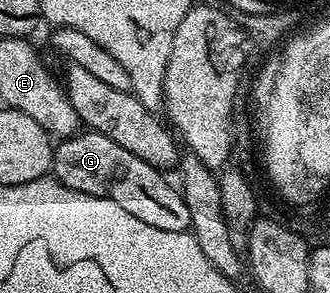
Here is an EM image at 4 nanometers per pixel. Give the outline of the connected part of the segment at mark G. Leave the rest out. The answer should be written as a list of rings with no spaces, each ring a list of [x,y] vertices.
[[[78,132],[71,138],[60,139],[53,151],[52,177],[75,192],[96,198],[115,200],[123,212],[131,212],[136,219],[166,232],[183,233],[191,227],[191,212],[187,212],[185,197],[180,189],[168,182],[162,171],[147,160],[139,160],[135,152],[119,148],[115,140],[96,132]]]

